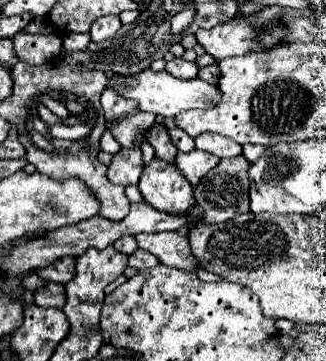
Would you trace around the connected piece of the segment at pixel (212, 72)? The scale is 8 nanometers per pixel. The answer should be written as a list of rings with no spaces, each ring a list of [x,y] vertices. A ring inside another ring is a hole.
[[[213,63],[213,65],[207,65],[207,67],[199,69],[199,77],[201,77],[201,79],[205,79],[207,83],[213,83],[213,85],[217,85],[217,79],[219,79],[219,67],[217,67],[217,63]]]

